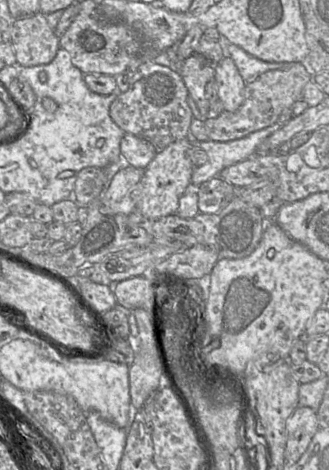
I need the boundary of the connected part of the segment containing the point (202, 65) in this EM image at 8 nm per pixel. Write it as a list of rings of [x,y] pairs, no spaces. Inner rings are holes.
[[[196,53],[186,58],[180,65],[180,75],[188,93],[205,119],[210,109],[210,103],[205,97],[205,88],[210,80],[214,80],[215,65]]]

